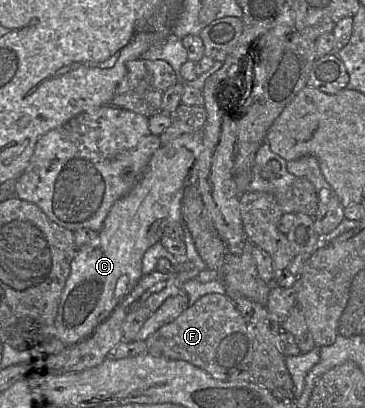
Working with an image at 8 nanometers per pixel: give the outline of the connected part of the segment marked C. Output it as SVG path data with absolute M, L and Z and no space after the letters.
M203 129L196 131L191 134L184 134L167 145L161 146L150 158L147 169L144 172L143 176L139 180L139 182L134 186L134 188L127 193L125 196L118 199L109 210L102 228L97 232L96 237L85 244L82 247L79 247L73 257L71 262L70 274L66 280L61 299L58 306L57 315L55 318L55 323L53 327L53 336L54 339L60 341L64 345L72 345L79 343L81 340L88 337L95 328L105 320L113 310L121 303L121 301L132 291L137 282L142 276L142 258L145 252L148 250L150 246L158 242L161 237L164 235L164 228L170 223L181 222L182 221L182 197L185 190L185 187L188 183L190 183L190 177L193 171L193 168L196 164L196 161L202 151L203 145Z

